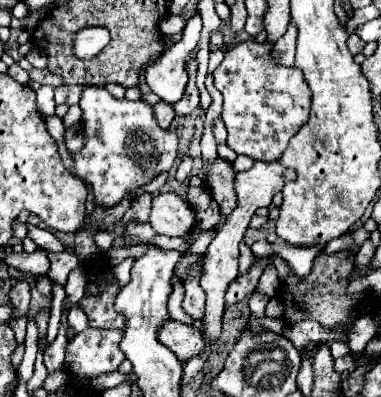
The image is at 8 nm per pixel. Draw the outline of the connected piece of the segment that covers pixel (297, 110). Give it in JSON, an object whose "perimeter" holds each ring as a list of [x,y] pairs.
{"perimeter":[[[242,41],[226,51],[224,63],[214,71],[214,87],[224,97],[222,121],[228,129],[228,147],[256,161],[276,161],[292,135],[308,121],[310,89],[298,67],[286,67],[272,57],[274,43]]]}

